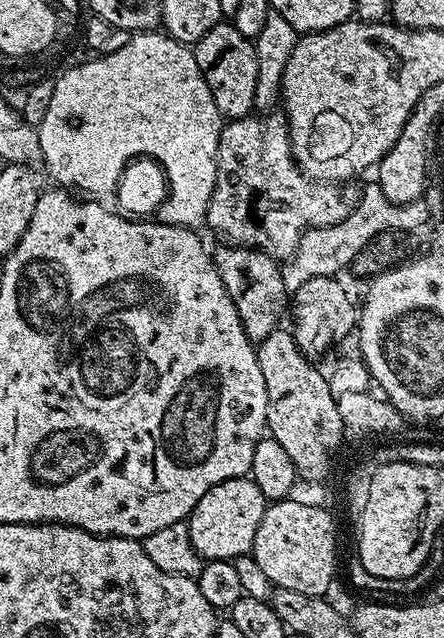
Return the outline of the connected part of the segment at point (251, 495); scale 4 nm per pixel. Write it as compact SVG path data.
M250 475L217 482L213 490L205 490L205 494L201 494L197 506L193 506L191 515L186 519L193 550L204 561L233 562L238 556L248 555L257 538L257 526L261 526L261 518L268 503L265 494L257 490L257 482L253 482Z

